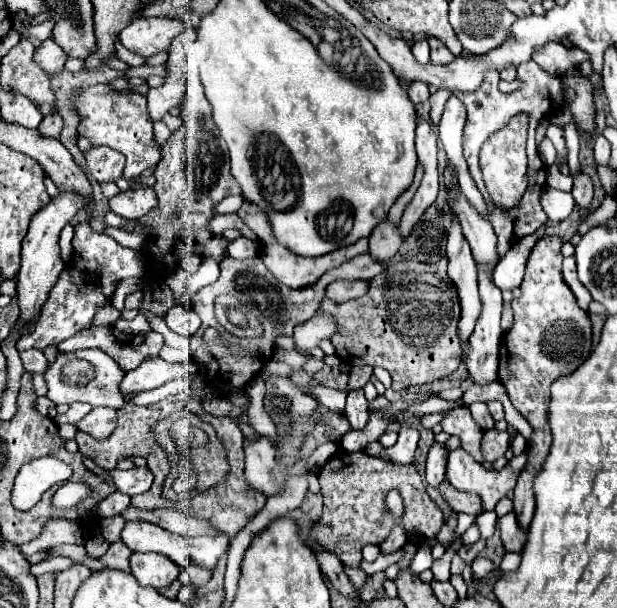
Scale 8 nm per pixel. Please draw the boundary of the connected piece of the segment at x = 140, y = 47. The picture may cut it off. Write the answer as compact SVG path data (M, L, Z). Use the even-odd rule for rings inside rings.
M134 18L120 34L120 42L134 54L144 58L168 50L172 40L184 30L180 20L170 18Z

